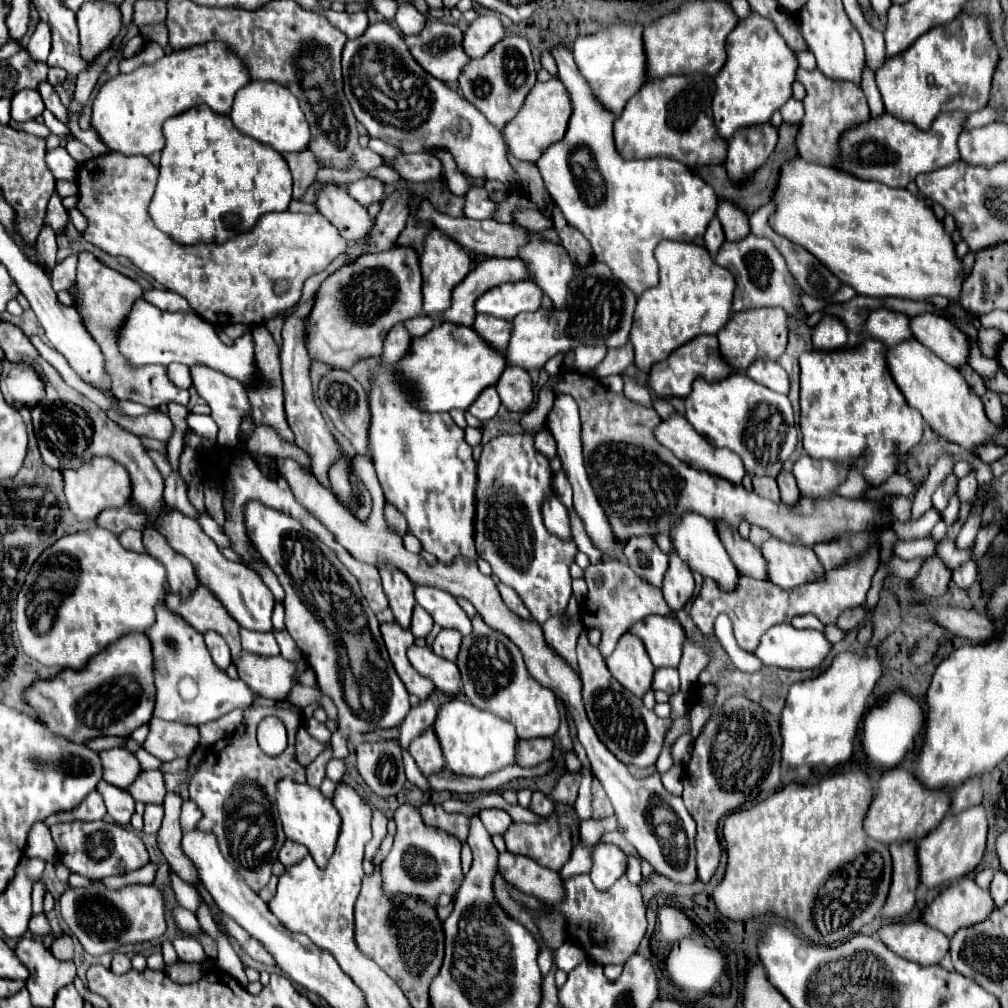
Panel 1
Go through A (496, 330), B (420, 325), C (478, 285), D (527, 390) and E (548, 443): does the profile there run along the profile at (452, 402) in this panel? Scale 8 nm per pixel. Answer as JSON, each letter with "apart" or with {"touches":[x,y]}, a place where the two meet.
{"A":{"touches":[485,340]},"B":{"touches":[426,332]},"C":{"touches":[455,323]},"D":{"touches":[500,376]},"E":"apart"}

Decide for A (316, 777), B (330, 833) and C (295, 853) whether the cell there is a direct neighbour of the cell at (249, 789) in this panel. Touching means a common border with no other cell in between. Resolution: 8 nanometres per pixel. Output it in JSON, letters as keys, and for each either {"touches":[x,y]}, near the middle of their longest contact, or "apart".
{"A":{"touches":[305,774]},"B":{"touches":[276,802]},"C":{"touches":[279,849]}}

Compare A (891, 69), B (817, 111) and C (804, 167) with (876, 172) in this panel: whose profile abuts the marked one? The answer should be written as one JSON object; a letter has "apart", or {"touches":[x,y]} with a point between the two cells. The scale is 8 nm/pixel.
{"A":{"touches":[931,123]},"B":{"touches":[842,132]},"C":{"touches":[867,180]}}

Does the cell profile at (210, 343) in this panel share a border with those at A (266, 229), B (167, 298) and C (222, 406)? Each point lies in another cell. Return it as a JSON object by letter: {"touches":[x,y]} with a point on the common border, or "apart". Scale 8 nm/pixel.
{"A":{"touches":[204,319]},"B":{"touches":[164,310]},"C":{"touches":[221,372]}}

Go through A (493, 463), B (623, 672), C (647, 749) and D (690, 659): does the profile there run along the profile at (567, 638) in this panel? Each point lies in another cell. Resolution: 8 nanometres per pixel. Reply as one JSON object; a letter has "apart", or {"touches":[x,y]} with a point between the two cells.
{"A":{"touches":[551,617]},"B":"apart","C":{"touches":[576,652]},"D":"apart"}

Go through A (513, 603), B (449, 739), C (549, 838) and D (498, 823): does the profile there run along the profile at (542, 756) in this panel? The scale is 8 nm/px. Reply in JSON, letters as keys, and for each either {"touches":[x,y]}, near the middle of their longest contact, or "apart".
{"A":"apart","B":{"touches":[516,751]},"C":"apart","D":"apart"}

